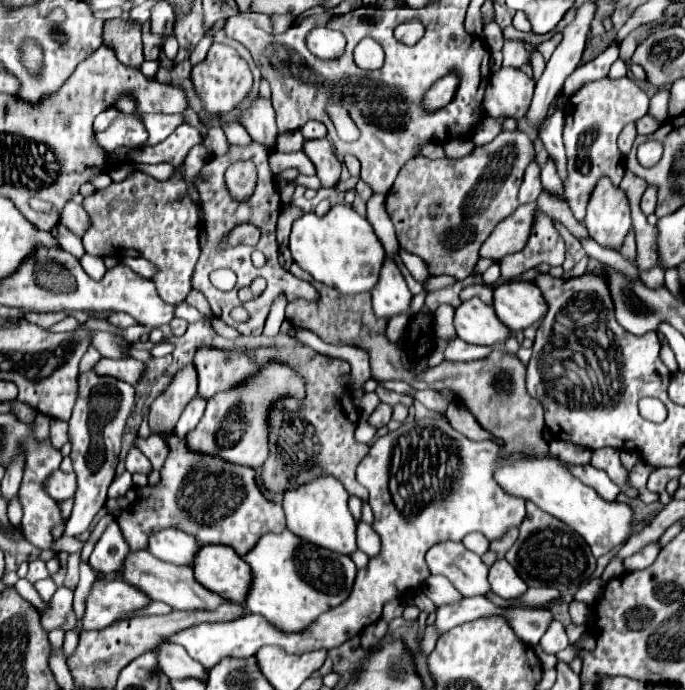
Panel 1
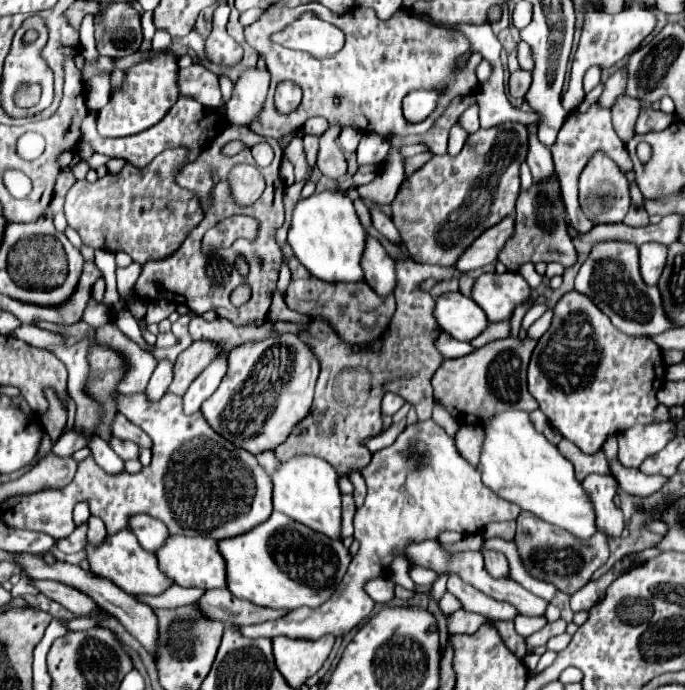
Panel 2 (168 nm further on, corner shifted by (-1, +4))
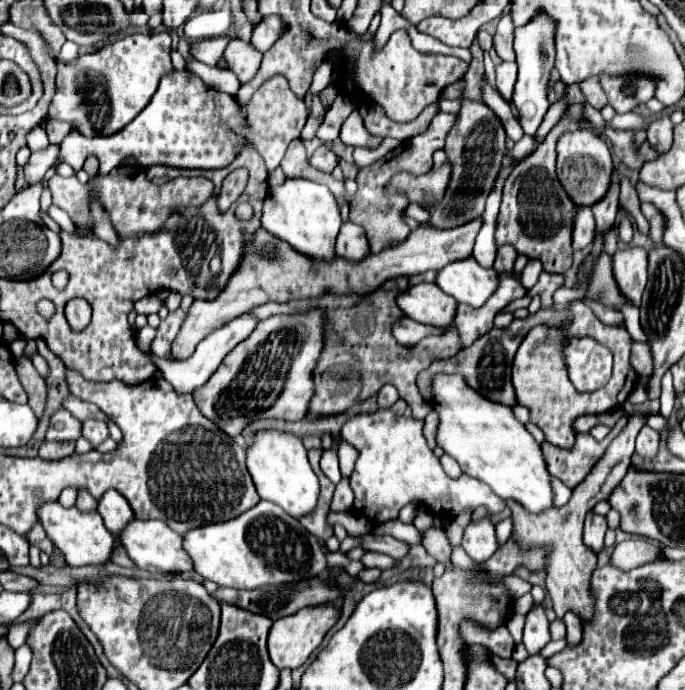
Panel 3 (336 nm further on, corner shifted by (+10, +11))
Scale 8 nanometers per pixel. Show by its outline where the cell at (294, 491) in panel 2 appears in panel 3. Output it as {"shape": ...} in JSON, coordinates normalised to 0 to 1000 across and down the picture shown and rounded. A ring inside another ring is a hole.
{"shape":[[[380,625],[359,657],[359,671],[380,723],[409,732],[420,746],[432,752],[441,752],[455,743],[455,738],[461,738],[467,720],[464,688],[455,683],[450,654],[441,645],[441,636],[432,630],[412,625]]]}

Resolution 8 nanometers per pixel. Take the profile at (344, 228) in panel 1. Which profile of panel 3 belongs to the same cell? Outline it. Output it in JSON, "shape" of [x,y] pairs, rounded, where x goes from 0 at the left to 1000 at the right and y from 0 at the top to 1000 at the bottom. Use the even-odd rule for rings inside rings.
{"shape":[[[418,259],[415,268],[406,268],[391,277],[391,286],[385,291],[382,329],[400,343],[418,349],[429,364],[458,378],[482,381],[491,372],[488,355],[491,341],[499,329],[499,314],[493,291],[476,268],[447,259]]]}

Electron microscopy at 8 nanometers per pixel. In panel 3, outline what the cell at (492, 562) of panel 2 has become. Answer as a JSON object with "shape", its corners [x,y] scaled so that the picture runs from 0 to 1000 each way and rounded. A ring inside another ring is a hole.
{"shape":[[[704,752],[698,758],[686,758],[677,770],[677,781],[674,781],[674,796],[695,813],[695,816],[707,816],[712,813],[727,790],[724,790],[724,772],[721,772],[721,761],[712,752]]]}

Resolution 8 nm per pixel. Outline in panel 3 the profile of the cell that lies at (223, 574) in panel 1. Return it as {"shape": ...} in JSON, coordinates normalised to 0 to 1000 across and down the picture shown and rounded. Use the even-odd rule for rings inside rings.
{"shape":[[[199,752],[181,767],[181,775],[175,775],[175,787],[181,790],[187,807],[210,828],[219,828],[219,830],[280,830],[283,828],[283,816],[266,793],[269,778],[245,767],[239,755]]]}

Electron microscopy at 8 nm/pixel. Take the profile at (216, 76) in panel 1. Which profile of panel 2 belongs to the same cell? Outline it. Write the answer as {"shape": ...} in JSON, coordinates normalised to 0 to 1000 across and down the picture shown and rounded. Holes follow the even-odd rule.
{"shape":[[[320,6],[311,17],[311,46],[305,49],[302,64],[299,64],[308,90],[328,93],[328,96],[349,90],[355,78],[355,70],[328,43],[331,26],[334,26],[334,9]]]}

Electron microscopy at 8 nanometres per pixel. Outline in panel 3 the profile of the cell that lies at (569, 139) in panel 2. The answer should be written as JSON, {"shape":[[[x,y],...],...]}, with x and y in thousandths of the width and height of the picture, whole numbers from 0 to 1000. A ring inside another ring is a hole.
{"shape":[[[838,300],[835,326],[835,355],[838,361],[853,361],[867,349],[867,312],[861,300]]]}

